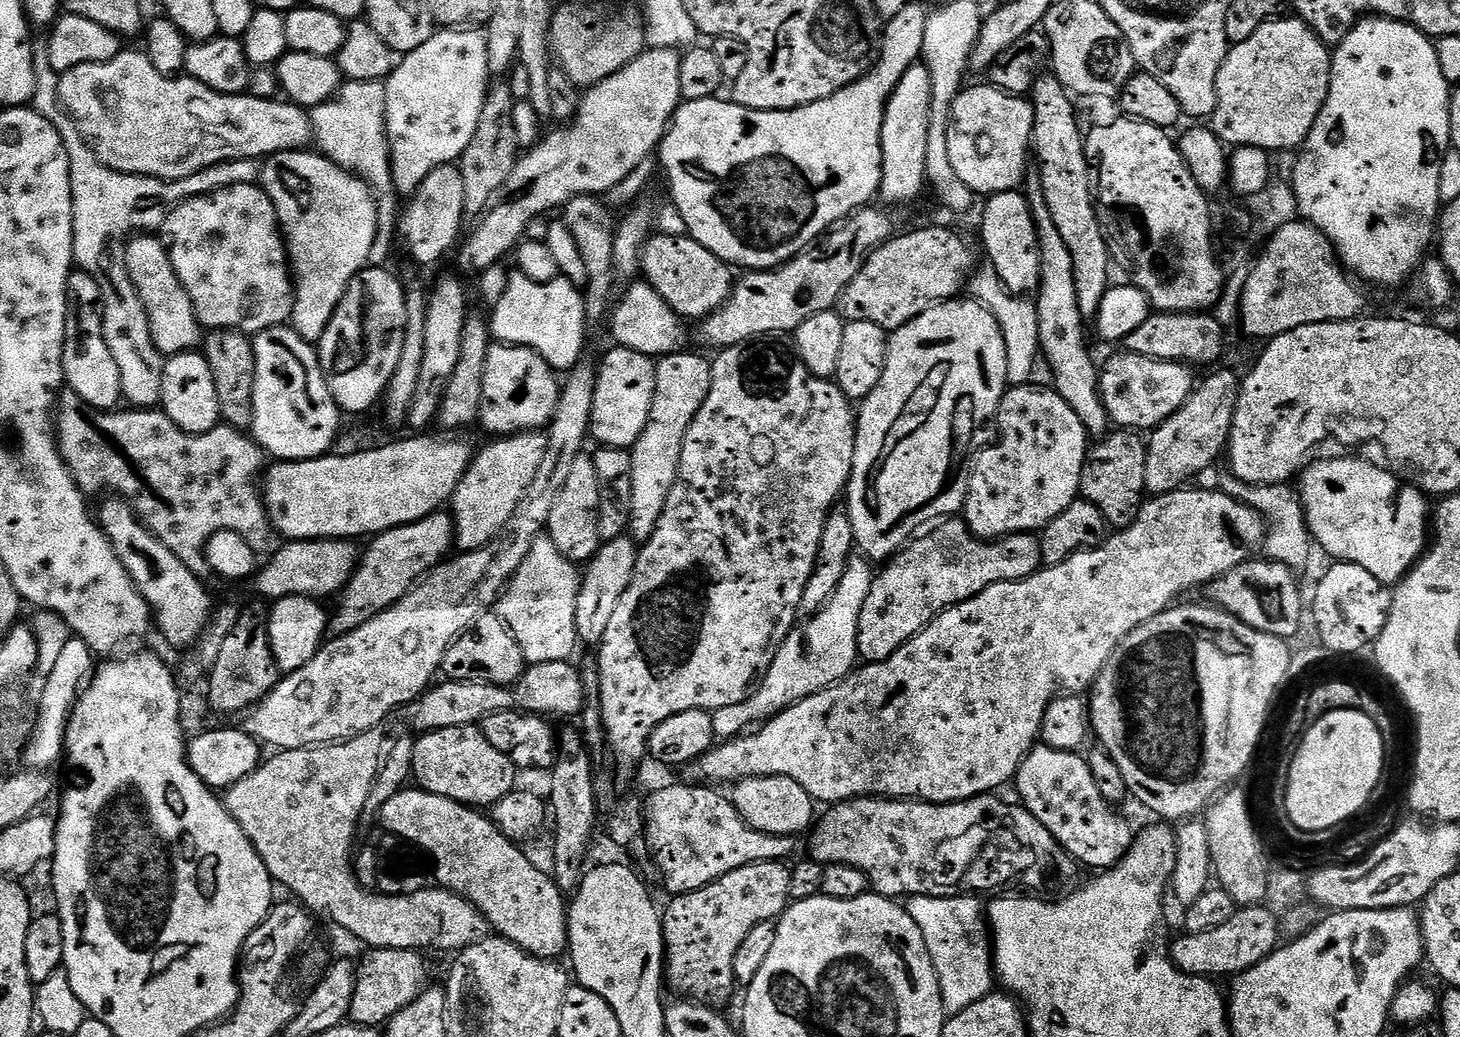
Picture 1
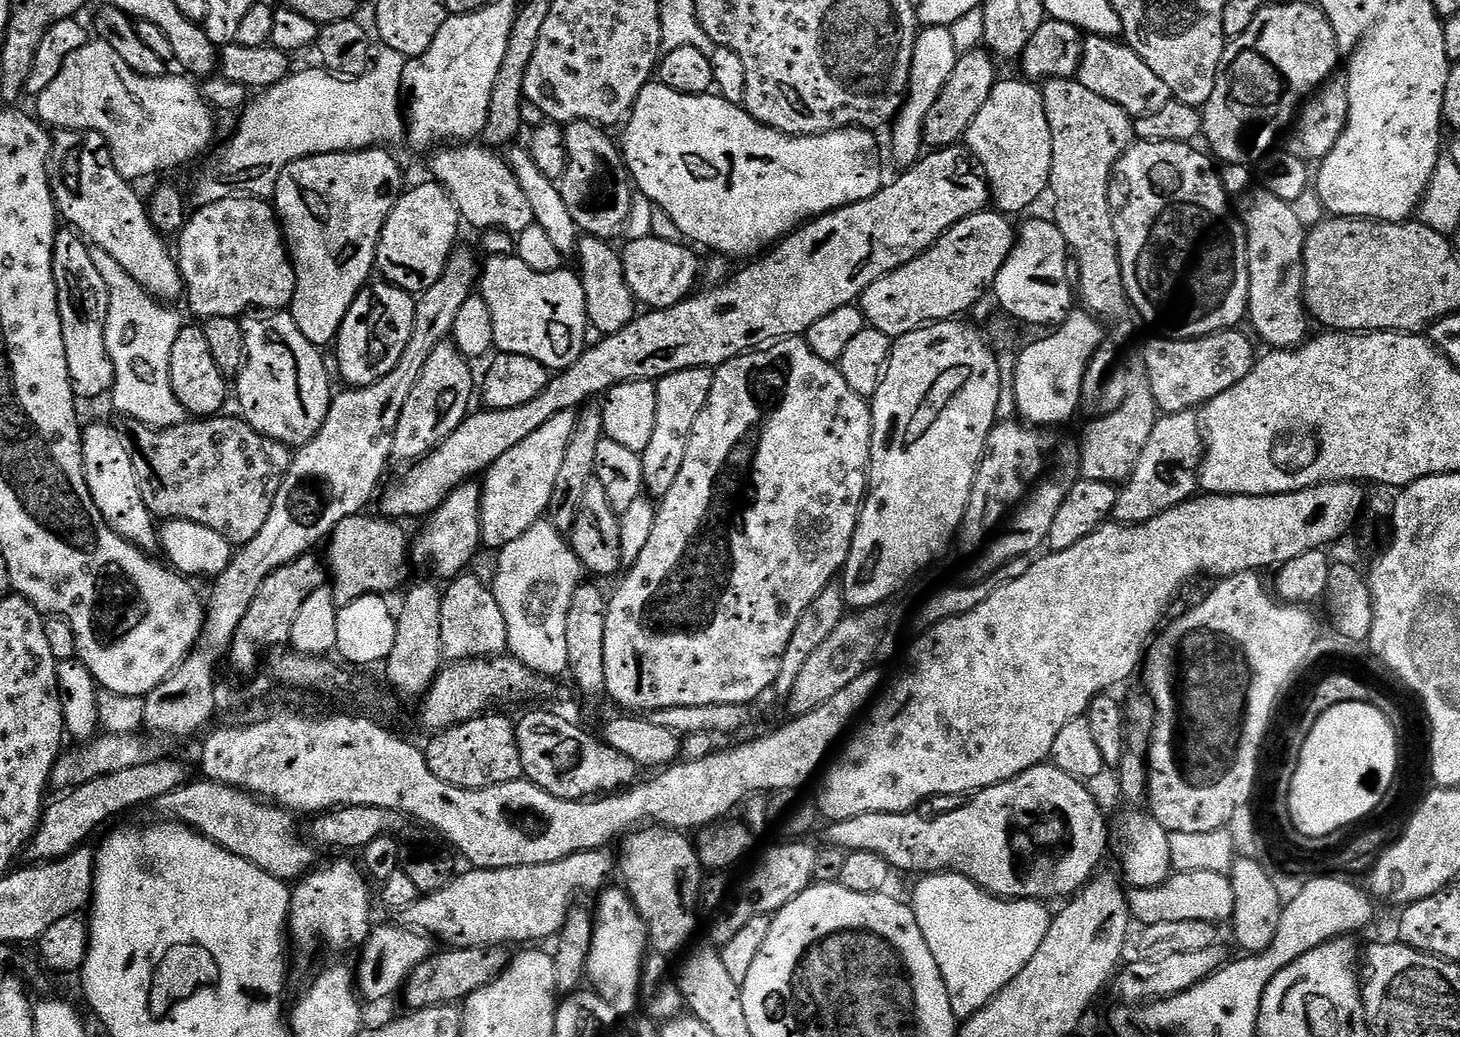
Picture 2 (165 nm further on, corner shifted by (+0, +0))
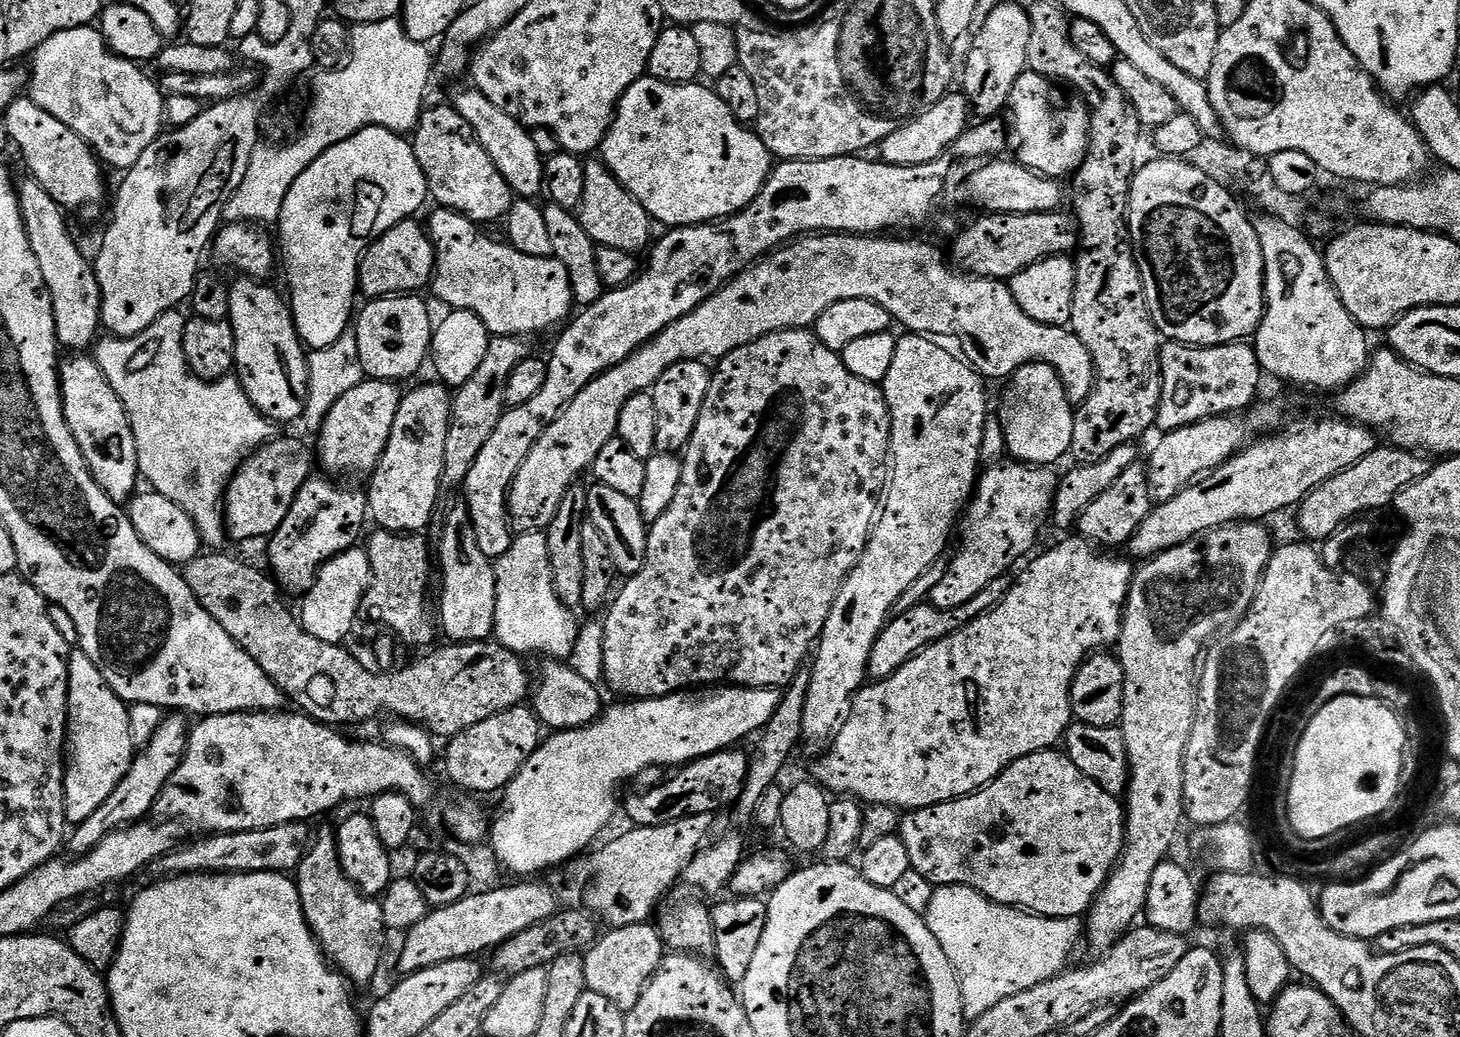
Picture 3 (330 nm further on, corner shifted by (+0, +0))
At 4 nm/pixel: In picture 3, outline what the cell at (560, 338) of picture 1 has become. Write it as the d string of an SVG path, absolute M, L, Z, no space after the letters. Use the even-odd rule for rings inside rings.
M441 207L435 211L426 220L432 247L436 249L436 270L430 288L442 303L449 304L449 309L473 312L482 318L492 336L529 338L569 319L574 301L562 262L552 256L534 258L522 254L507 242L499 244L479 232L478 224L462 213Z

